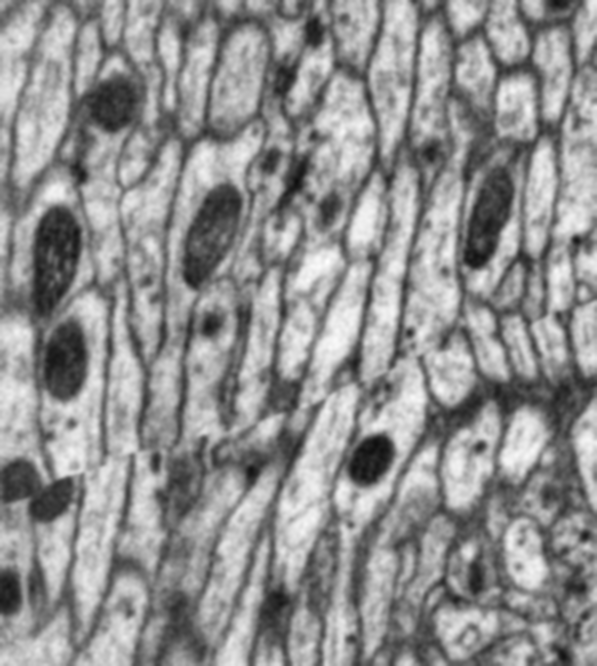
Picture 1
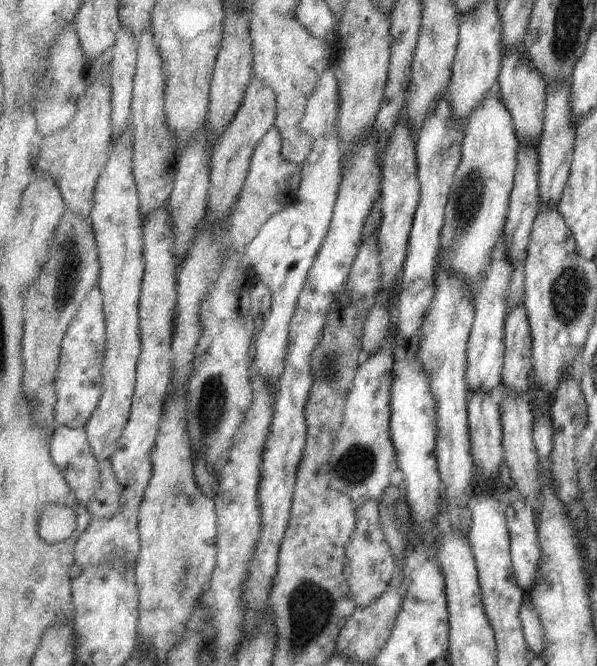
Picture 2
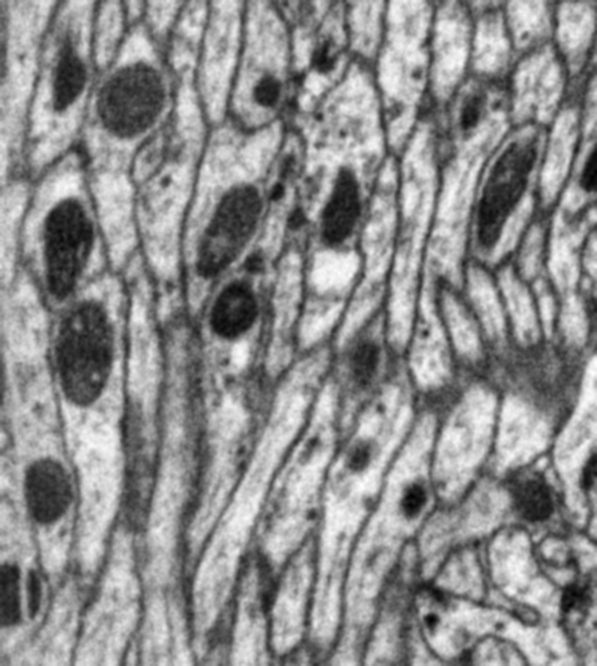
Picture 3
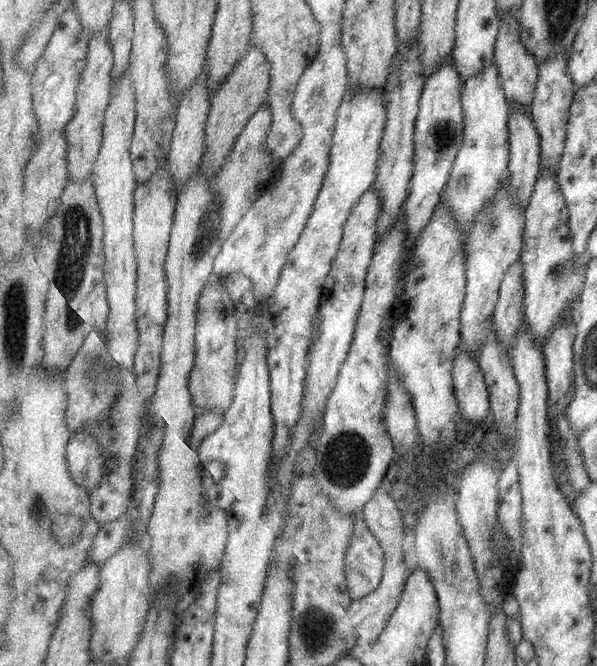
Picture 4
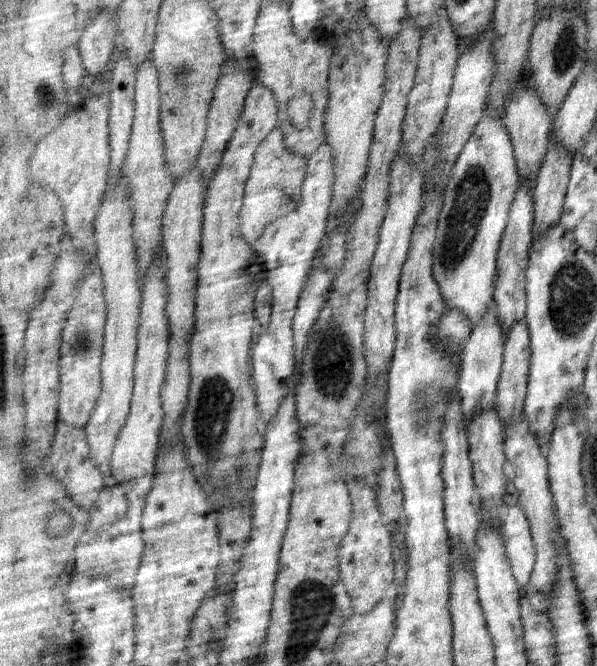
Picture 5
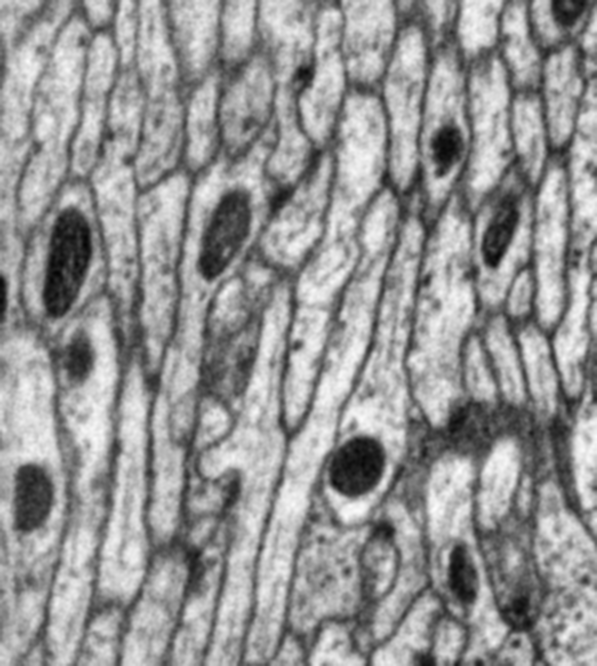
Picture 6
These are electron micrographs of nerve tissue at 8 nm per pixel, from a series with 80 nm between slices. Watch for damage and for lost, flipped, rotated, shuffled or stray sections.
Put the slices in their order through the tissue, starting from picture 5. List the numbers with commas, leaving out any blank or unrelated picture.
5, 2, 4, 6, 1, 3

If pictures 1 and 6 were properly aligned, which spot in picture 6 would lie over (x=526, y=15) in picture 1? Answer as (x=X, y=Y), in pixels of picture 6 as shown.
(x=540, y=10)

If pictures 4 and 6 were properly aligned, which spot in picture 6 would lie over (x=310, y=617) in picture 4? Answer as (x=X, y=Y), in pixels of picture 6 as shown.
(x=303, y=601)

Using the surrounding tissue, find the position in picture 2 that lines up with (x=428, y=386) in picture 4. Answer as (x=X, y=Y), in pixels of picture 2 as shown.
(x=442, y=396)

